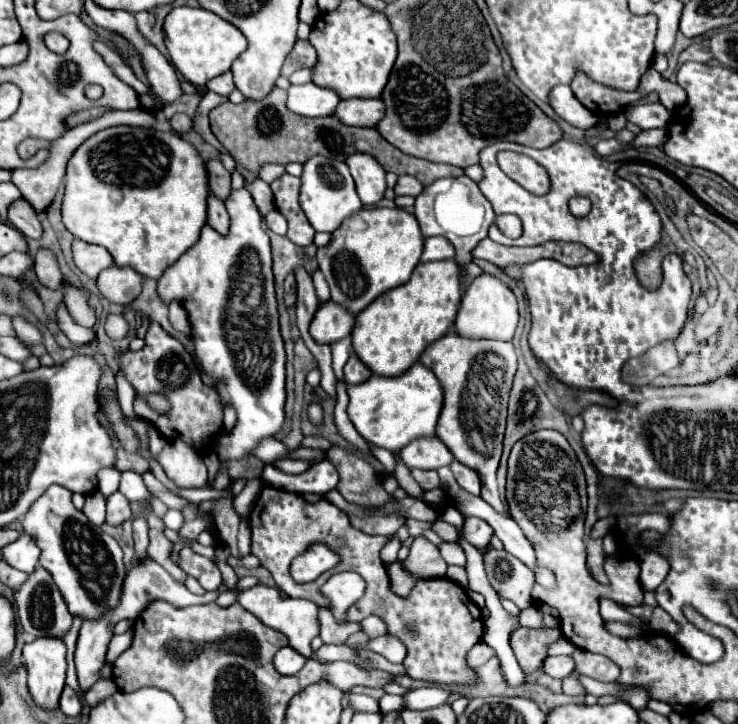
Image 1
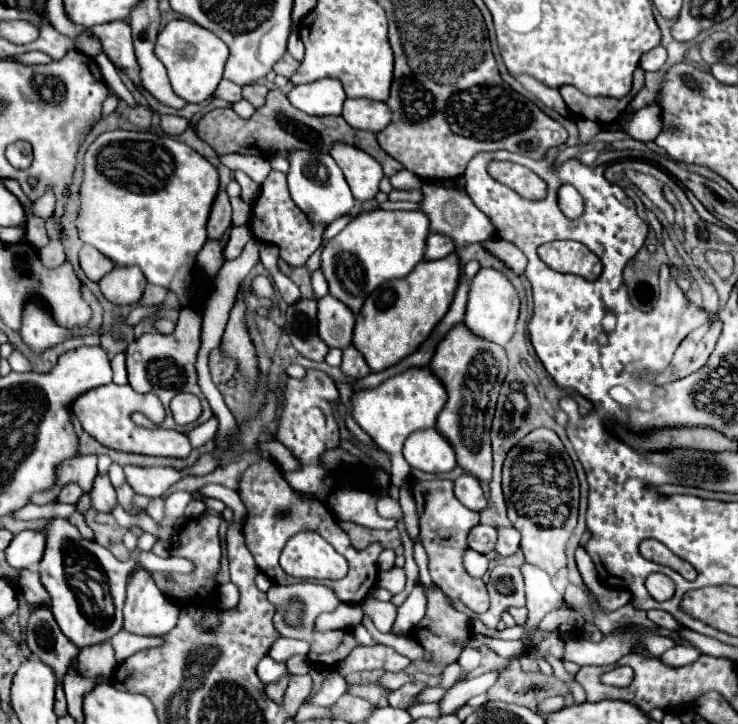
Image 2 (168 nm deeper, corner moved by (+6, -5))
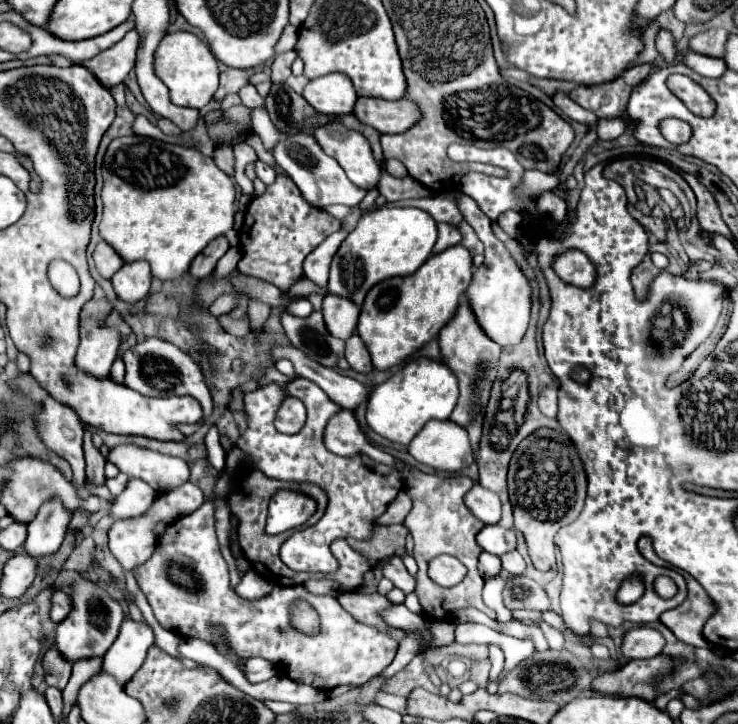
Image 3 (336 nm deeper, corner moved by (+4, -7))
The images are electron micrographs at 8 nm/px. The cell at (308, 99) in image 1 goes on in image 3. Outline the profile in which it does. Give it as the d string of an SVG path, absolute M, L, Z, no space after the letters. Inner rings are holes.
M331 73L309 81L303 97L315 107L315 111L325 115L349 115L359 99L351 79L343 73Z

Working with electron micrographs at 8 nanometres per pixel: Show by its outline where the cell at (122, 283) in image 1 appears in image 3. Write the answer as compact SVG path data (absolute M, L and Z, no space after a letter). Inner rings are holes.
M133 261L125 263L113 277L111 277L113 289L117 297L125 303L137 303L141 301L149 287L151 287L151 271L147 261Z

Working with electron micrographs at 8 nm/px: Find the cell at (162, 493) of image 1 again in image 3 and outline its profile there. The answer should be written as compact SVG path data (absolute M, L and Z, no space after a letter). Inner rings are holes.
M131 443L109 449L105 459L117 465L121 473L143 479L157 493L161 493L165 487L177 487L189 479L189 467L183 459L161 455Z

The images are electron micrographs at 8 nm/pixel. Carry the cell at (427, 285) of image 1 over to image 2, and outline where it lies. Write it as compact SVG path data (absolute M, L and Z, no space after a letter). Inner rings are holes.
M447 255L437 261L421 261L407 277L387 281L367 297L361 313L357 315L353 347L363 353L371 371L383 371L397 365L419 349L435 325L445 317L453 301L457 281L459 261L455 255Z

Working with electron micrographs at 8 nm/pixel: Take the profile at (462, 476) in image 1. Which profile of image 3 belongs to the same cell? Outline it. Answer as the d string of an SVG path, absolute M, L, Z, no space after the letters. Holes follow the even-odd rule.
M479 483L465 497L467 507L475 517L479 517L485 525L495 525L501 519L501 501L495 493L479 487Z

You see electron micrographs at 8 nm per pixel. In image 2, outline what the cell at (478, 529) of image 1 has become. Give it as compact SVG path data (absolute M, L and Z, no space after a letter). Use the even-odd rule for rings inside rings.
M477 525L471 529L467 541L469 541L471 549L475 549L479 553L489 553L495 549L497 531L493 527L487 527L487 525Z

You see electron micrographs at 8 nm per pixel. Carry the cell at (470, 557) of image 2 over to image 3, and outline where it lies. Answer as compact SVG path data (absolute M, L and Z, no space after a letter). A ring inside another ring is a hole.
M481 553L479 555L479 571L485 579L493 577L493 575L499 575L501 571L501 559L497 555L491 555L491 553Z

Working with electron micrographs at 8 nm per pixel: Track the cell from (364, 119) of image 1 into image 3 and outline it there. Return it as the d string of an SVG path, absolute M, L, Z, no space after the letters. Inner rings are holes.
M359 97L353 115L361 123L375 127L380 134L403 133L421 119L419 105L407 97L399 101Z

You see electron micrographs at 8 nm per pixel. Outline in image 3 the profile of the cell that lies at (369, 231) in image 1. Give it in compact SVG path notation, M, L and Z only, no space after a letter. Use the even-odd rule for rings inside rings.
M379 207L363 213L357 227L341 243L331 263L329 293L343 295L357 305L363 303L367 291L379 281L391 277L405 277L415 273L433 253L437 241L435 219L417 207Z

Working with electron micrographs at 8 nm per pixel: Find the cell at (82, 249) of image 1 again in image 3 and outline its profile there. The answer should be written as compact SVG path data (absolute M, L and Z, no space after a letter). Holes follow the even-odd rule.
M101 241L101 243L95 247L93 259L95 259L97 271L99 271L105 279L111 279L113 273L119 271L121 265L125 263L125 261L119 257L119 253L117 253L111 245L107 245L105 241Z

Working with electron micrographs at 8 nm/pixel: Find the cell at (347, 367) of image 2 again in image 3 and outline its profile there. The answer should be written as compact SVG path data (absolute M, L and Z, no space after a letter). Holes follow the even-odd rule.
M357 333L347 339L345 359L349 361L349 365L351 365L353 371L359 371L359 373L371 373L373 371L373 363L371 363L369 351L367 351L363 339Z

